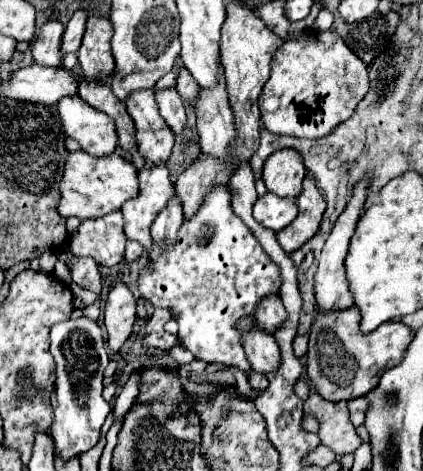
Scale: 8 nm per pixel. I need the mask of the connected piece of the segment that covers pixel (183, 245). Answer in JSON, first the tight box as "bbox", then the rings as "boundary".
{"bbox":[138,184,280,370],"boundary":[[[226,184],[212,188],[204,196],[198,212],[192,218],[184,220],[170,248],[164,248],[164,244],[160,242],[152,242],[148,262],[140,270],[138,290],[140,296],[154,308],[166,308],[172,312],[172,318],[178,322],[178,340],[186,350],[194,354],[194,358],[250,370],[250,362],[242,346],[242,332],[238,330],[238,320],[254,316],[262,298],[270,294],[280,294],[280,268],[262,250],[250,228],[232,212],[230,200],[232,192]]]}

